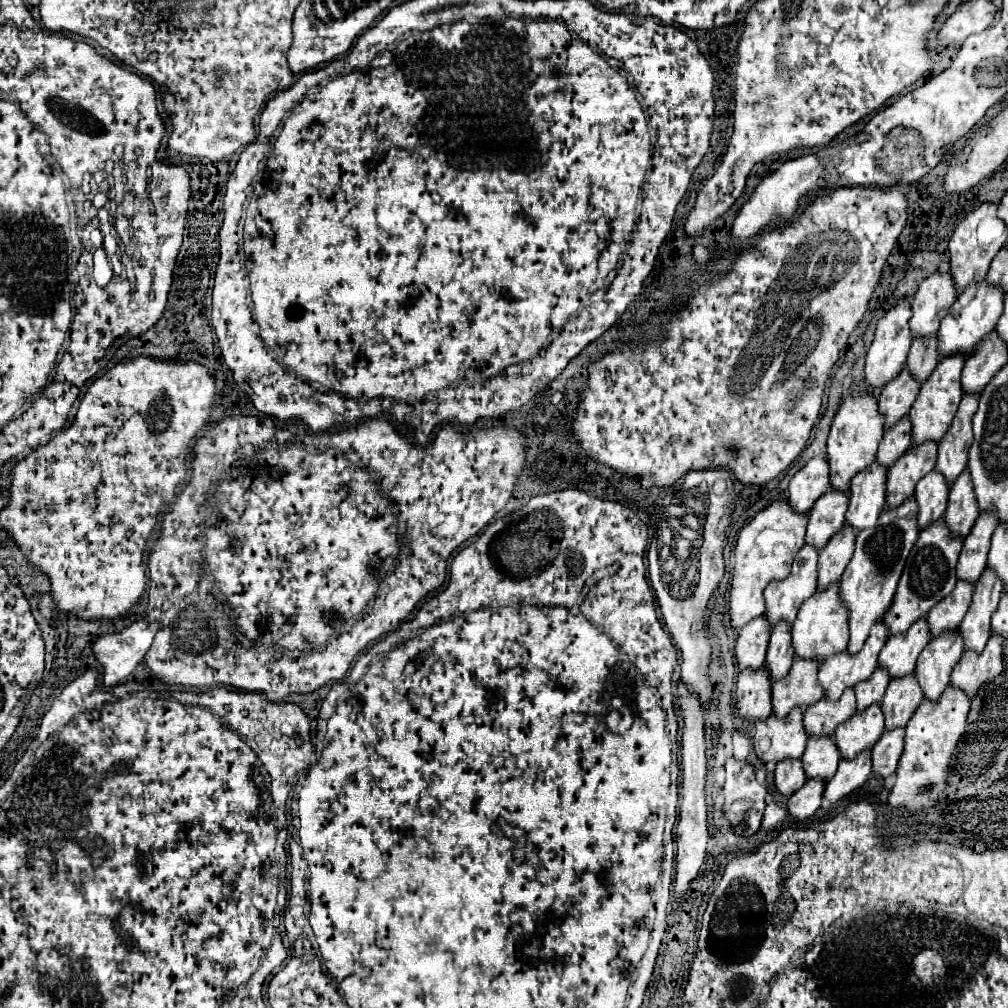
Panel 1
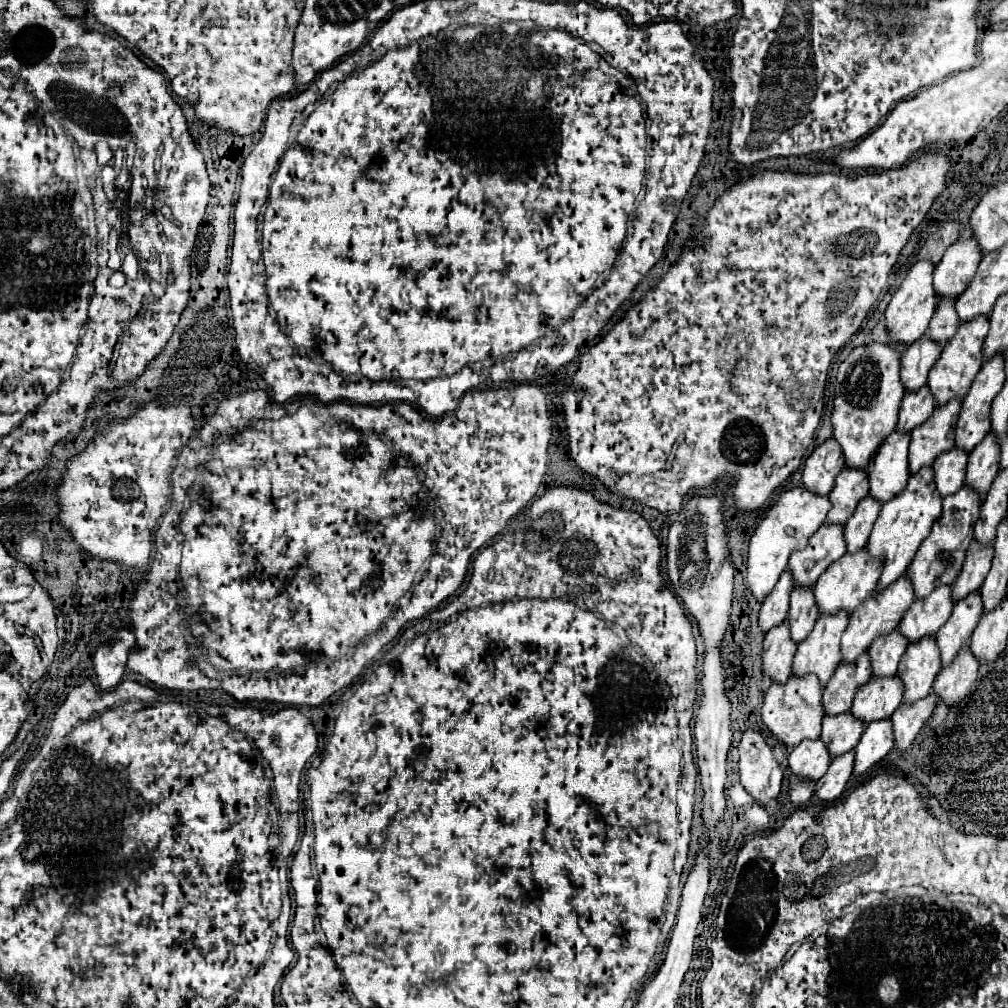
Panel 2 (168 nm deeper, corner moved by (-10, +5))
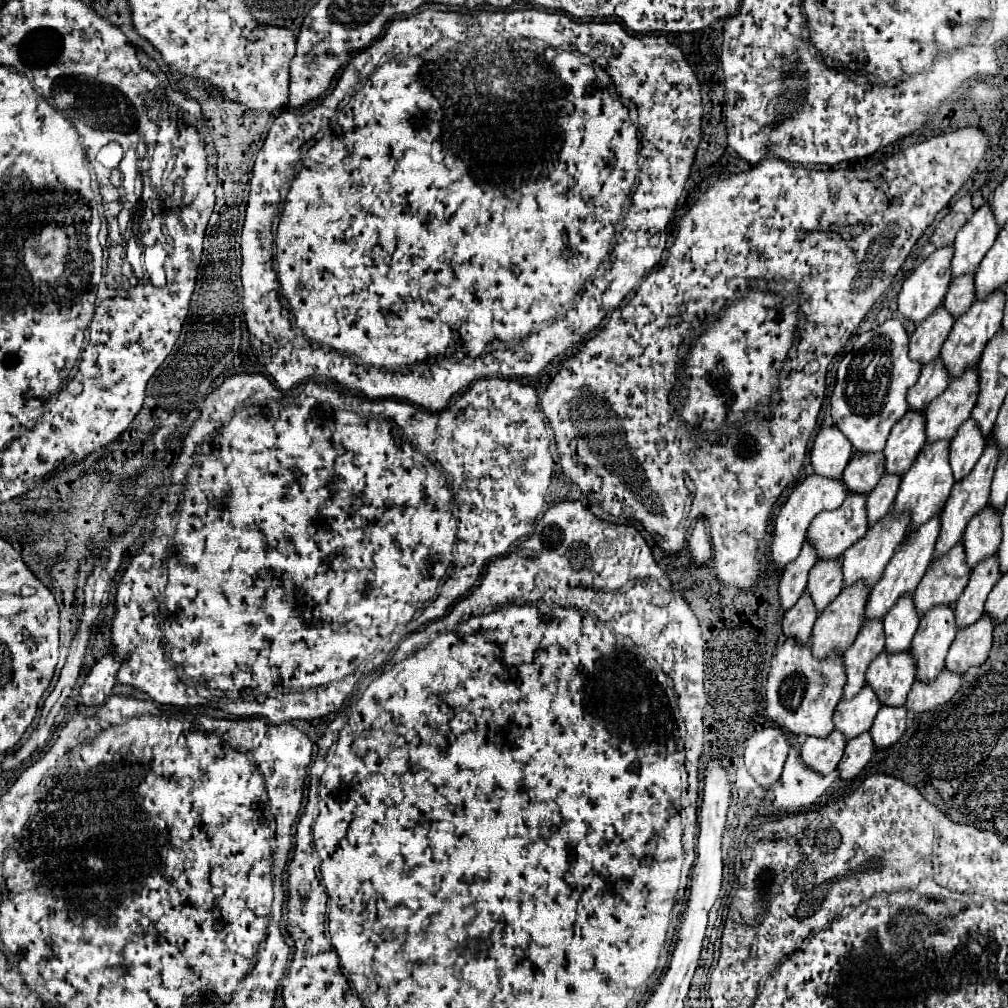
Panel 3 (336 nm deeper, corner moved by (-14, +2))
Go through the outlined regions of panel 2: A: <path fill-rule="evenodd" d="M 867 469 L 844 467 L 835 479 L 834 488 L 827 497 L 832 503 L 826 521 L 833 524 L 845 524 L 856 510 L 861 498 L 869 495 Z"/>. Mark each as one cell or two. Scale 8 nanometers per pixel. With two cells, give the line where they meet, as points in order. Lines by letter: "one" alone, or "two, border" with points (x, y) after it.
A: one

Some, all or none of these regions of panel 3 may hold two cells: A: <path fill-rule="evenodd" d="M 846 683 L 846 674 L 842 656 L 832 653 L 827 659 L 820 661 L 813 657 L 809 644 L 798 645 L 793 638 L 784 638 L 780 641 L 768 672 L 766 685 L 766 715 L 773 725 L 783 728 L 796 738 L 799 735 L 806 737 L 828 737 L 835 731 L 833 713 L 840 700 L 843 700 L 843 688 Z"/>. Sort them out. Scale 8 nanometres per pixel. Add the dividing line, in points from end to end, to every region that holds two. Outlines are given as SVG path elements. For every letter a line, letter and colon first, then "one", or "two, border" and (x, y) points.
A: one

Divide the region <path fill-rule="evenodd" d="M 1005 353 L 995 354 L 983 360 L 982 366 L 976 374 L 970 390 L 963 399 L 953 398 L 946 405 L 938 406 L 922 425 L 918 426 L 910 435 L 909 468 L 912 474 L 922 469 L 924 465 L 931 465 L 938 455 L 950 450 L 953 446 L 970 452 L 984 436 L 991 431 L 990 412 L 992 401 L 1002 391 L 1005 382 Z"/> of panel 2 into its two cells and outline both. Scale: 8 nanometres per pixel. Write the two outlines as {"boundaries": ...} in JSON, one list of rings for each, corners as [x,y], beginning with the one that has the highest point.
{"boundaries":[[[[1005,353],[995,354],[993,357],[983,360],[982,366],[976,374],[970,390],[962,399],[962,406],[955,427],[955,446],[970,452],[976,447],[984,436],[991,431],[990,412],[992,401],[1002,391],[1005,382]]],[[[953,398],[946,405],[938,406],[922,425],[918,426],[910,435],[909,468],[912,474],[922,469],[924,465],[931,465],[938,455],[945,453],[955,446],[955,427],[962,406],[961,398]]]]}

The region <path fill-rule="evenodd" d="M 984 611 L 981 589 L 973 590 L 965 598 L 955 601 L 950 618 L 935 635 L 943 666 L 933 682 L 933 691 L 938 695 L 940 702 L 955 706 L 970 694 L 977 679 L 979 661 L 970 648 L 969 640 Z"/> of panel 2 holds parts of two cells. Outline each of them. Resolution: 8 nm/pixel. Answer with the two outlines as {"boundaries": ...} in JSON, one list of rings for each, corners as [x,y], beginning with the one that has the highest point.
{"boundaries":[[[[981,589],[973,590],[965,598],[955,601],[950,618],[935,635],[944,666],[954,660],[962,645],[969,643],[984,611]]],[[[965,643],[954,655],[954,660],[942,666],[933,682],[933,691],[939,701],[955,706],[970,694],[977,679],[979,661],[972,652],[969,643]]]]}

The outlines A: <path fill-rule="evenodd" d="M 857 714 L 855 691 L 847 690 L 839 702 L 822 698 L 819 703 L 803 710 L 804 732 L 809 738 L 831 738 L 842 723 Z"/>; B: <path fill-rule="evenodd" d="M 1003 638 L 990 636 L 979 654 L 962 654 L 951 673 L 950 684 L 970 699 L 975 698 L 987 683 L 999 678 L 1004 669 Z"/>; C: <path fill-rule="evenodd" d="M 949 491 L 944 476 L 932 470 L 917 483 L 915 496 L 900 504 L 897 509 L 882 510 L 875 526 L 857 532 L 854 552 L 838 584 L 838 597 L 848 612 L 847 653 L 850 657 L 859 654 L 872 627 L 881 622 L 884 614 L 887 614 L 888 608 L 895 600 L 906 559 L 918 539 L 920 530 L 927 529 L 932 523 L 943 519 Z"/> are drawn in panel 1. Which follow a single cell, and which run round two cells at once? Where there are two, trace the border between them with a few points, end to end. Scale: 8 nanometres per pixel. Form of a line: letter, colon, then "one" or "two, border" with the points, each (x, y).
A: one
B: one
C: two, border (915, 496), (916, 524), (921, 529)

